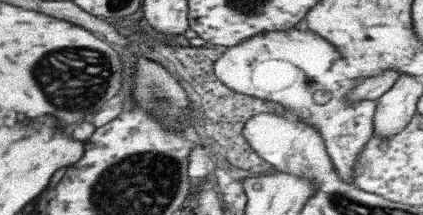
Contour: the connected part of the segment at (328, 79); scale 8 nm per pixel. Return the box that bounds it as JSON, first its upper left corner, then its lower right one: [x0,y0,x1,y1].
[213,26,377,186]

